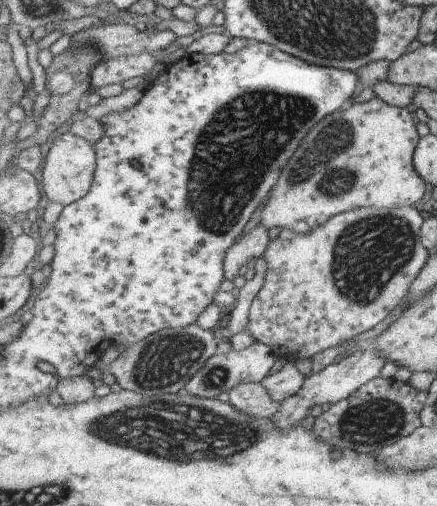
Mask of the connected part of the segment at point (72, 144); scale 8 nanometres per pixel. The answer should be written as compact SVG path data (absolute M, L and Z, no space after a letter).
M72 129L59 134L52 143L51 152L46 155L42 180L47 197L51 202L62 203L65 206L86 198L95 184L98 166L99 154L95 143L75 134Z

